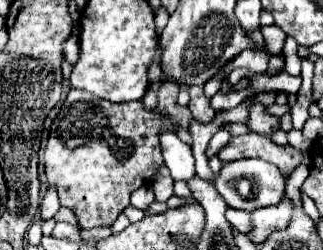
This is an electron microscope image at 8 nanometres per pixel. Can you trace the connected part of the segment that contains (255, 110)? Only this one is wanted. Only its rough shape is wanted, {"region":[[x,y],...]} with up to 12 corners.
{"region":[[253,105],[247,125],[255,133],[271,135],[279,119]]}

